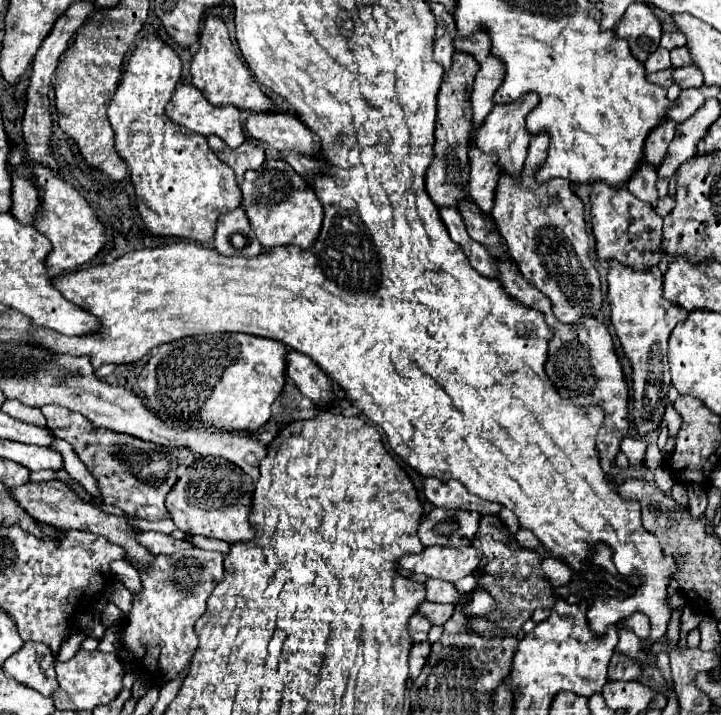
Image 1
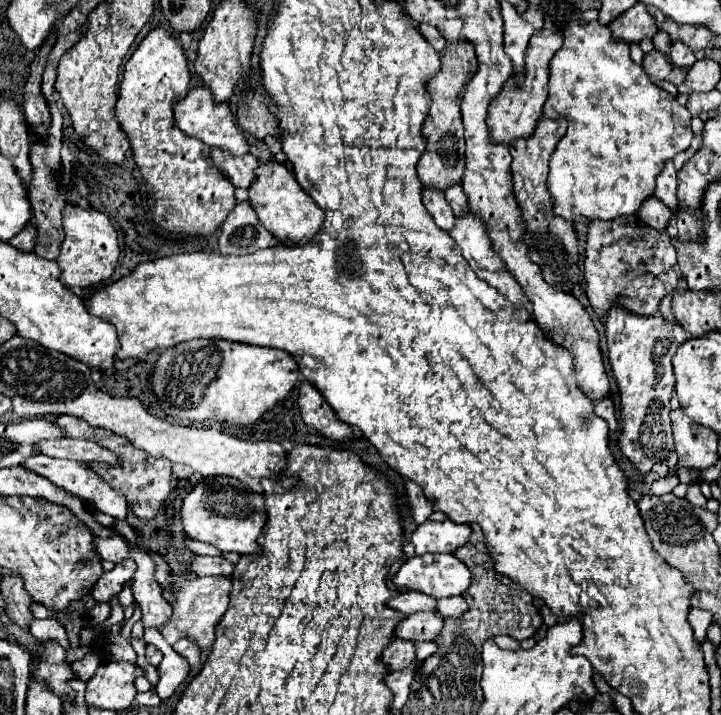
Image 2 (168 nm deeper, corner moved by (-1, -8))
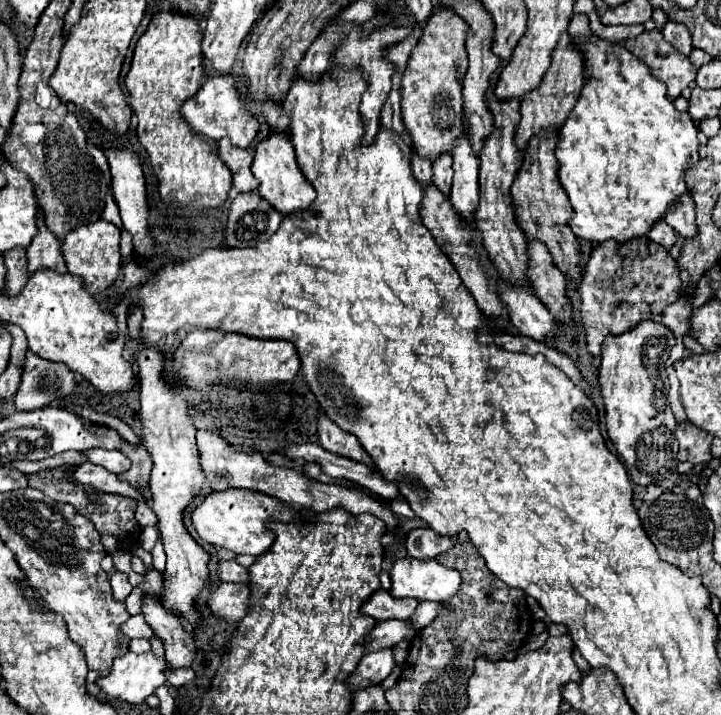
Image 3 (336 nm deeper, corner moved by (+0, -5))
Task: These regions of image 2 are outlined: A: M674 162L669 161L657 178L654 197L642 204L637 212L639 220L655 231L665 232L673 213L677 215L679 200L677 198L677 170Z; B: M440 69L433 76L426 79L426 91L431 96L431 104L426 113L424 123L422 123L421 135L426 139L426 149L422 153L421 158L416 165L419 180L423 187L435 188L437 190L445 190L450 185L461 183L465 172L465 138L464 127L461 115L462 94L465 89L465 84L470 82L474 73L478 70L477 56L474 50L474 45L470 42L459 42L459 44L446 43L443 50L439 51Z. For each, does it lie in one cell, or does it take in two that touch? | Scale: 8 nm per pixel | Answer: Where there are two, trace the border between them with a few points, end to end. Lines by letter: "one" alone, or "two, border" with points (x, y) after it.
A: two, border (654, 197), (660, 199), (672, 213)
B: one

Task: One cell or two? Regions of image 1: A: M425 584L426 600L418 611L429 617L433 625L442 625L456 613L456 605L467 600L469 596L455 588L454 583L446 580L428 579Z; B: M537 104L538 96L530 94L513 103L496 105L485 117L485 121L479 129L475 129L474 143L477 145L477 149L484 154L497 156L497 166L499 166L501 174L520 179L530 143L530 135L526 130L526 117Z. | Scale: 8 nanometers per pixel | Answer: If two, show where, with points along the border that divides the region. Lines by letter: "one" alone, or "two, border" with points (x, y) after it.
A: two, border (426, 600), (450, 602), (455, 605)
B: one

